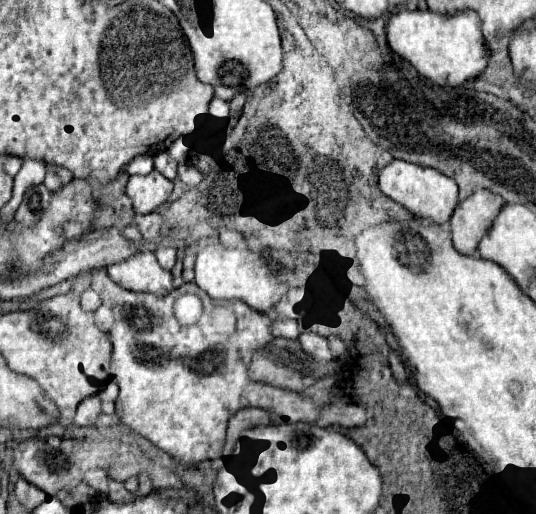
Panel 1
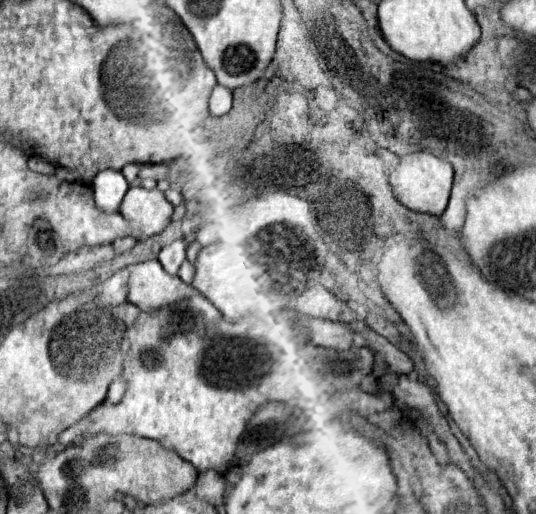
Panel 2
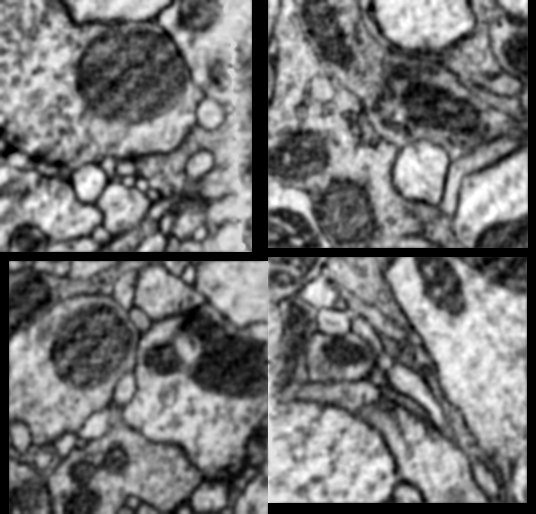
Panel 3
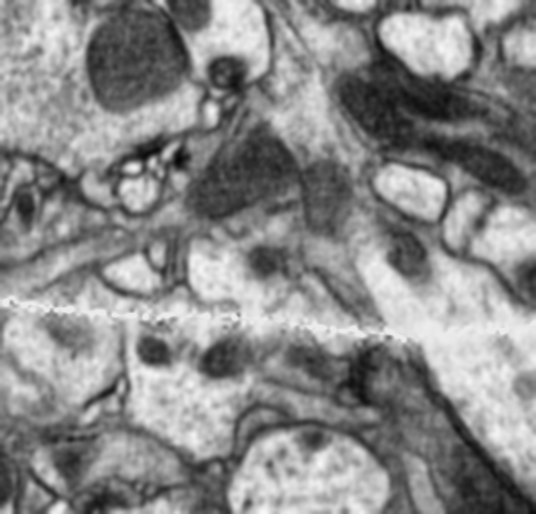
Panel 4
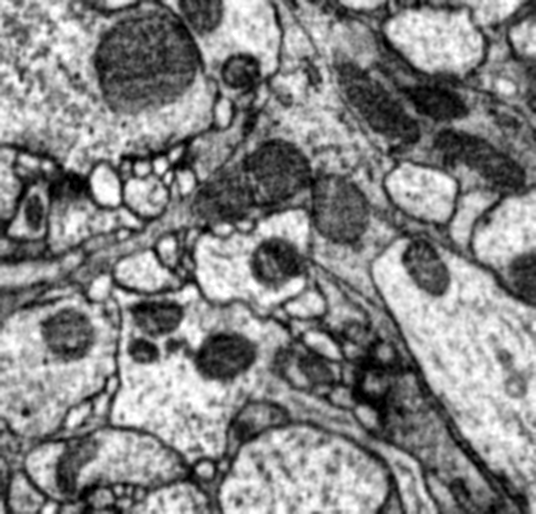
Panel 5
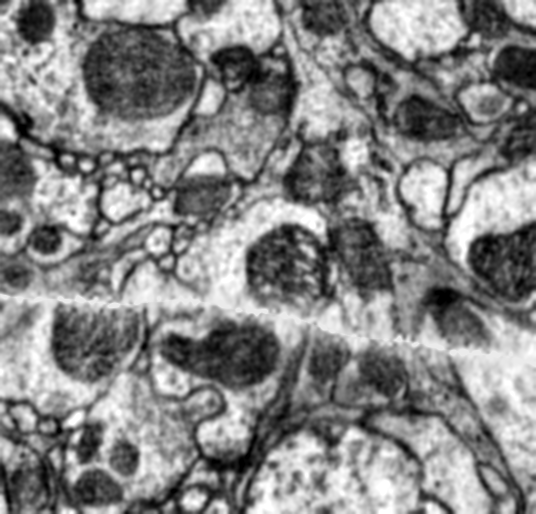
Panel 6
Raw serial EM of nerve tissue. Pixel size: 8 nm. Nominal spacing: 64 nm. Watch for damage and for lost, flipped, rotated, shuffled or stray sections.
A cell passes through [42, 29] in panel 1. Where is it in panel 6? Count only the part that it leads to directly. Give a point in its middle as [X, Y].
[89, 89]

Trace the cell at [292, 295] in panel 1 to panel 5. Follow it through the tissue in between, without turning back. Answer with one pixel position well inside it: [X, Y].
[310, 306]

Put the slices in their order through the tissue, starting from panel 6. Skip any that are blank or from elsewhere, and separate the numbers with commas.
6, 3, 2, 5, 4, 1

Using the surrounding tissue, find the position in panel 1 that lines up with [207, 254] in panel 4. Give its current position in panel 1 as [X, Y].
[216, 254]

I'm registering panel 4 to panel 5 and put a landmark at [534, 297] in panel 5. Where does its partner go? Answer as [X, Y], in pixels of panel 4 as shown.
[525, 299]

